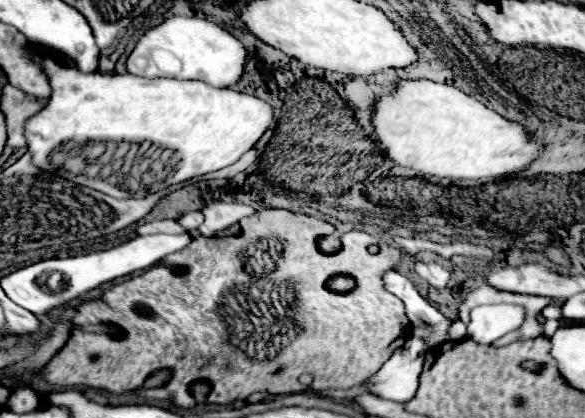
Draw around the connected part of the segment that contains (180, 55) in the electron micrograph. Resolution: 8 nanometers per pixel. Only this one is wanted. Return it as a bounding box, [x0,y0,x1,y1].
[127,16,245,88]

